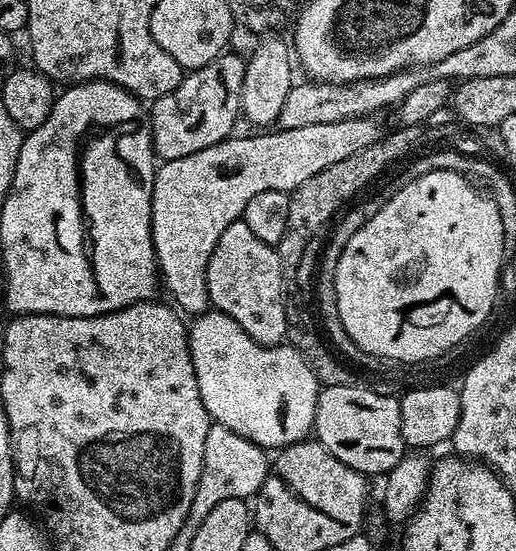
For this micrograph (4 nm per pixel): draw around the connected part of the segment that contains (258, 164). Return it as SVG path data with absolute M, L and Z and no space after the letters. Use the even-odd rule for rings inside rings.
M363 116L361 118L347 118L343 122L323 122L323 126L299 126L299 130L287 130L286 128L277 128L276 130L265 130L260 134L253 134L257 136L240 136L240 134L234 135L232 138L224 140L223 142L219 142L215 146L207 146L207 150L199 150L199 154L187 154L187 158L175 158L174 160L164 161L156 169L154 178L153 178L153 205L151 206L151 238L153 239L153 245L155 246L155 258L157 259L157 271L159 273L160 283L163 285L164 291L165 288L167 291L173 295L172 303L176 305L178 309L182 313L188 314L190 312L190 317L196 318L201 315L202 312L210 311L211 305L209 302L209 295L207 294L207 278L205 275L207 274L207 262L211 262L211 250L215 250L215 242L219 242L219 237L223 235L223 230L227 230L227 226L231 226L231 222L235 222L236 220L242 219L245 215L245 211L247 210L247 202L251 202L251 198L255 198L255 194L263 194L263 190L279 190L280 192L288 192L293 193L295 189L299 186L303 186L303 182L307 182L307 178L315 178L315 174L319 174L319 170L324 170L327 166L332 166L335 162L340 162L343 158L348 158L351 154L357 154L361 150L366 150L372 143L375 143L378 139L380 139L383 135L383 129L380 128L379 125L376 124L376 119L373 116Z

